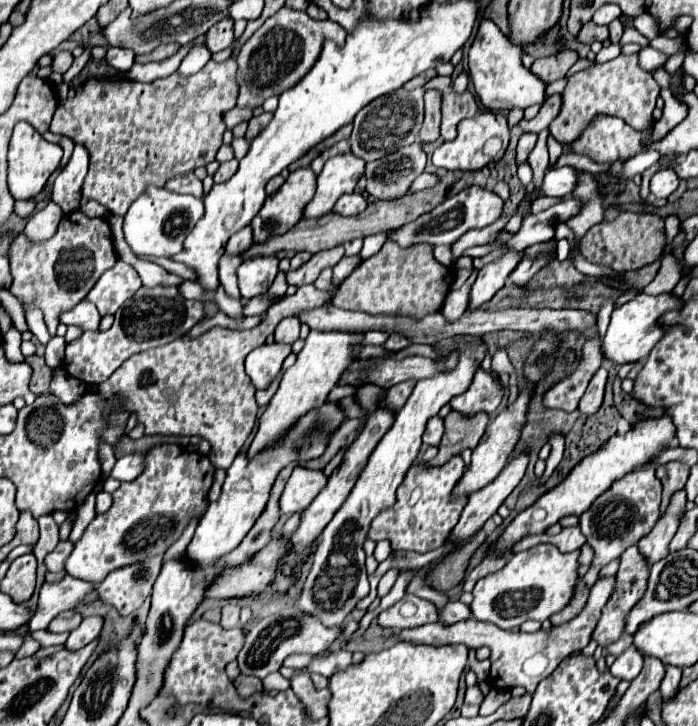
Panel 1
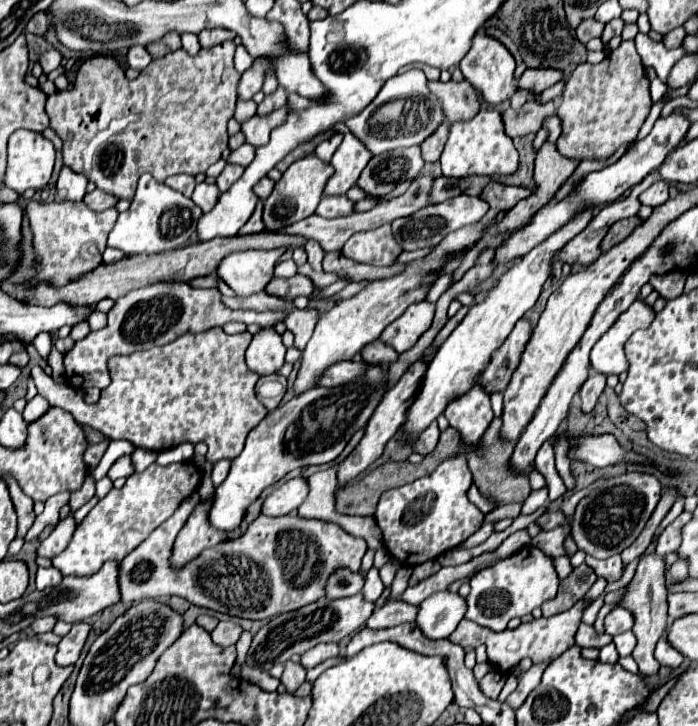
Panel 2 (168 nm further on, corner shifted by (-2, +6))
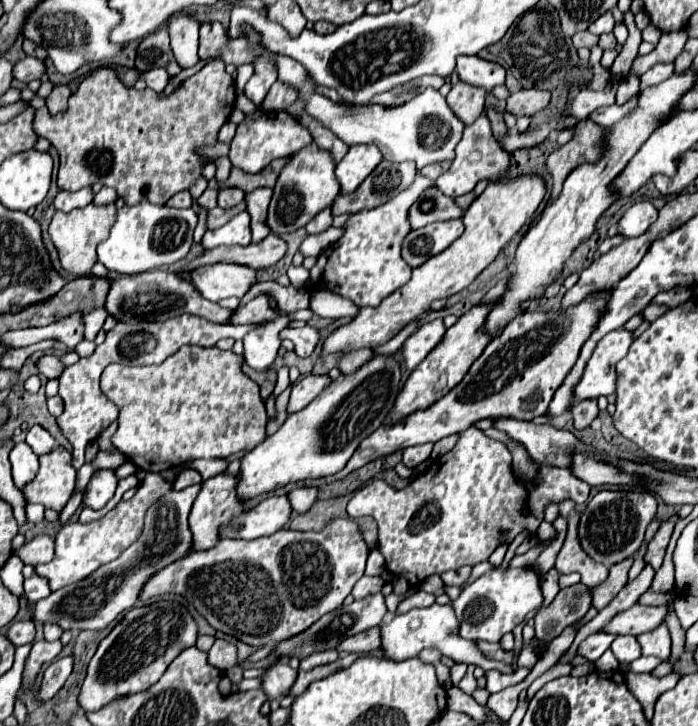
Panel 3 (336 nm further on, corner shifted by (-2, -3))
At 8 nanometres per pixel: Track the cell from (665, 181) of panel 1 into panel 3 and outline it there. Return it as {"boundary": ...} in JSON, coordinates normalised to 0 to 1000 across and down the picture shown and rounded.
{"boundary":[[[931,277],[908,280],[908,282],[891,296],[885,321],[897,324],[897,326],[920,324],[920,318],[926,318],[940,302],[943,302],[943,288],[940,288]]]}

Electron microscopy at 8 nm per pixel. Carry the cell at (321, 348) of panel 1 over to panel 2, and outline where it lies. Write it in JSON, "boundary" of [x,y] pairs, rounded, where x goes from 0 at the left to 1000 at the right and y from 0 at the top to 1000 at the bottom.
{"boundary":[[[702,251],[696,253],[696,259],[688,264],[688,273],[699,278],[702,289],[696,292],[696,298],[685,306],[685,309],[673,309],[668,314],[659,314],[653,320],[645,320],[645,325],[639,325],[613,353],[590,358],[587,364],[582,364],[579,375],[562,380],[562,383],[550,383],[550,386],[539,386],[530,388],[527,394],[521,394],[510,408],[484,416],[476,427],[470,427],[453,446],[450,460],[433,488],[433,504],[424,521],[424,543],[441,537],[450,532],[450,526],[461,518],[461,512],[490,496],[501,496],[507,493],[524,474],[536,471],[544,466],[544,460],[550,457],[550,452],[556,446],[562,446],[587,419],[599,419],[613,408],[613,399],[619,397],[619,391],[628,386],[630,375],[636,372],[636,366],[648,358],[648,355],[662,355],[668,344],[673,344],[679,336],[685,336],[691,331],[691,325],[711,309],[711,298],[722,289],[736,287],[736,281],[754,270],[759,270],[762,262],[748,259],[748,256],[725,256],[716,251]]]}

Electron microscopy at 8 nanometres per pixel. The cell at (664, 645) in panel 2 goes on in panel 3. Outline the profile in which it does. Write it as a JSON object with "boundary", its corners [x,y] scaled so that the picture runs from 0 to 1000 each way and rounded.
{"boundary":[[[946,861],[943,866],[931,872],[914,875],[914,886],[920,888],[920,902],[937,902],[948,910],[957,910],[960,905],[960,869],[954,861]]]}

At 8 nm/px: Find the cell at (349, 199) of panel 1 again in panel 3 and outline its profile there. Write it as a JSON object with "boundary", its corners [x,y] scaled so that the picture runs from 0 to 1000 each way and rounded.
{"boundary":[[[467,285],[464,291],[458,291],[441,310],[438,310],[438,318],[441,321],[461,321],[467,318],[470,313],[476,313],[476,285]]]}

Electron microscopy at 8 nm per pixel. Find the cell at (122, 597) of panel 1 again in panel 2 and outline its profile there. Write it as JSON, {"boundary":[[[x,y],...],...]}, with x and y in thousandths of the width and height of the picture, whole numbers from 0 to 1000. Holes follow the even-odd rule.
{"boundary":[[[278,680],[272,683],[272,689],[258,694],[244,716],[229,722],[192,760],[186,760],[175,771],[175,829],[252,818],[281,835],[292,835],[307,843],[355,854],[387,854],[398,848],[398,843],[427,840],[467,821],[467,799],[473,796],[473,788],[479,788],[479,782],[501,782],[501,788],[516,788],[516,771],[524,760],[524,747],[519,741],[493,733],[479,719],[415,708],[401,713],[370,711],[347,738],[330,747],[324,744],[312,749],[312,755],[298,755],[261,782],[246,782],[244,766],[252,736],[266,722],[284,686],[287,683]],[[401,769],[407,769],[407,782]]]}

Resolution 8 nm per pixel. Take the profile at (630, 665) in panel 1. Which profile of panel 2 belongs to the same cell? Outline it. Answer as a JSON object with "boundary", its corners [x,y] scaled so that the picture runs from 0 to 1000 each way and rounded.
{"boundary":[[[891,871],[891,873],[880,876],[877,884],[883,887],[883,895],[885,895],[885,901],[888,901],[891,906],[894,906],[894,904],[903,904],[905,895],[908,895],[908,887],[911,887],[905,871]]]}

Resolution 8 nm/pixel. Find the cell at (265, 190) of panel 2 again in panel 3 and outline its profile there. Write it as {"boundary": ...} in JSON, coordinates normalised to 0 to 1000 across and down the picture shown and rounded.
{"boundary":[[[352,277],[335,282],[335,285],[327,285],[327,288],[315,288],[315,285],[307,285],[301,293],[298,293],[298,315],[309,315],[315,313],[318,307],[324,307],[327,302],[332,302],[335,296],[341,296],[344,291],[352,288]]]}

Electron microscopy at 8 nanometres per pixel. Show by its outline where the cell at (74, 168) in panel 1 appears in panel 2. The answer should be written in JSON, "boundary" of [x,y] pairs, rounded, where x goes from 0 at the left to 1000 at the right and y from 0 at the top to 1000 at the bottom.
{"boundary":[[[89,231],[80,253],[80,278],[95,278],[95,275],[117,275],[123,267],[123,242],[109,240],[100,231]]]}

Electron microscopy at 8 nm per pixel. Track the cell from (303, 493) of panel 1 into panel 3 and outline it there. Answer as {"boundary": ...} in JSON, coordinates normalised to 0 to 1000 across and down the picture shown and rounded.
{"boundary":[[[410,682],[404,685],[384,685],[361,704],[338,712],[330,723],[318,726],[318,742],[324,740],[347,740],[347,742],[367,742],[378,737],[390,737],[404,729],[418,709],[418,696]]]}

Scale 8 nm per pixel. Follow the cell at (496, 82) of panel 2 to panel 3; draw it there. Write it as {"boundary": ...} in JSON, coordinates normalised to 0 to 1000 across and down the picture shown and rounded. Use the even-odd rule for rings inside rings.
{"boundary":[[[659,76],[653,81],[653,101],[665,114],[673,114],[679,120],[691,120],[696,125],[705,125],[713,117],[722,117],[725,112],[725,98],[719,90],[693,84],[682,76]],[[711,114],[711,117],[699,117]]]}

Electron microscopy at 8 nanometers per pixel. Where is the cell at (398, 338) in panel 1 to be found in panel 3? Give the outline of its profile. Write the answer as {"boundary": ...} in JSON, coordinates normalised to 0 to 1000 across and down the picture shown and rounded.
{"boundary":[[[516,481],[516,483],[499,486],[496,492],[487,494],[484,508],[487,508],[490,514],[507,514],[507,511],[513,511],[521,500],[527,500],[536,489],[539,489],[539,486],[536,486],[533,481]]]}

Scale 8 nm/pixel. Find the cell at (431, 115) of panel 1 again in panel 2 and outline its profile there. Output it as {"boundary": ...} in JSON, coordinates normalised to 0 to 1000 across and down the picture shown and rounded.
{"boundary":[[[633,171],[616,190],[610,190],[605,196],[605,218],[607,218],[607,223],[628,223],[639,193],[642,193],[642,171]]]}

